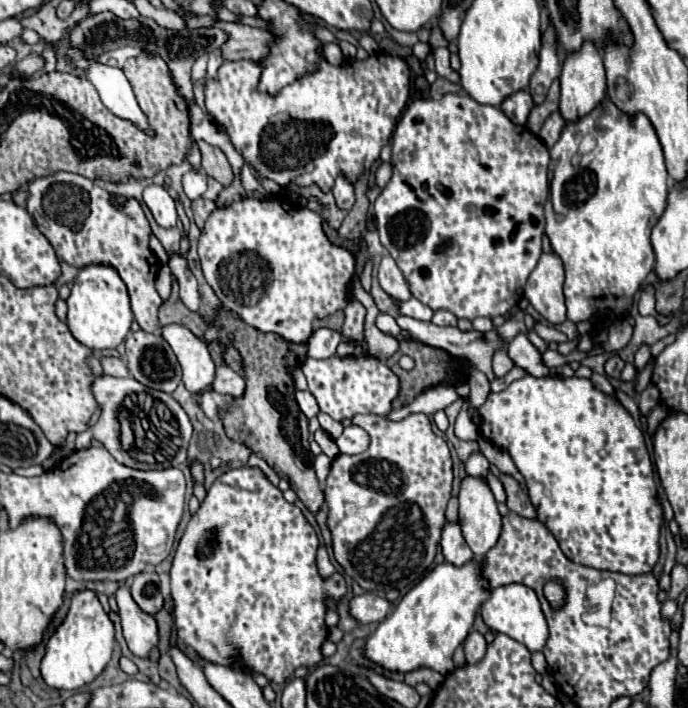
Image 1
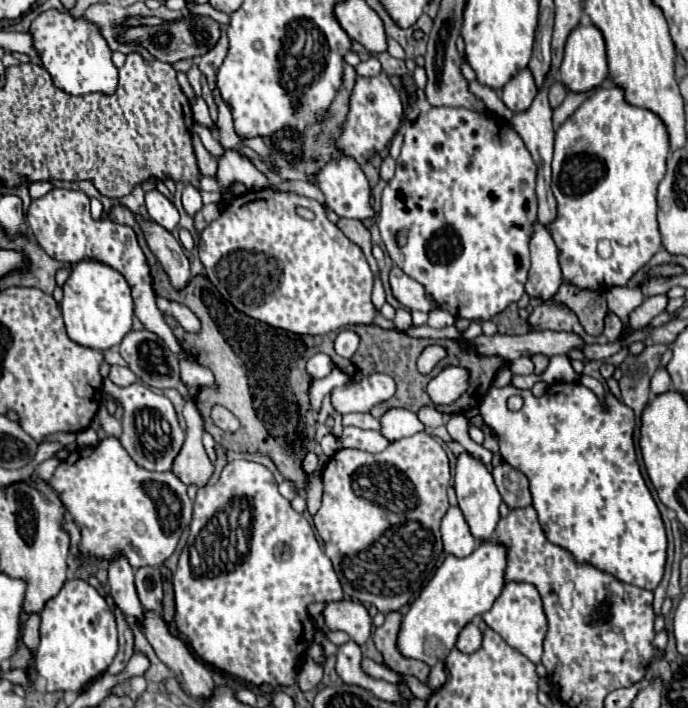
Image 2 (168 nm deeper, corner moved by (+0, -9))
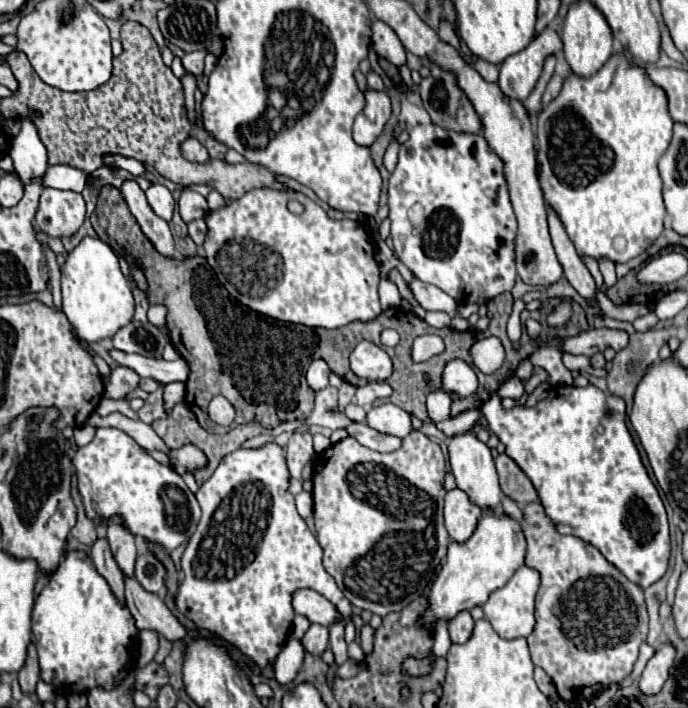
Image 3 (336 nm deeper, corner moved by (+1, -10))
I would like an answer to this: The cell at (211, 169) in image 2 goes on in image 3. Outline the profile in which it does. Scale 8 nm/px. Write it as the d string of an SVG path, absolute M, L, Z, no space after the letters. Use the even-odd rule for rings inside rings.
M189 137L189 139L183 141L181 151L183 151L183 157L187 161L195 161L195 163L207 163L209 161L207 149L197 139L193 139L193 137Z

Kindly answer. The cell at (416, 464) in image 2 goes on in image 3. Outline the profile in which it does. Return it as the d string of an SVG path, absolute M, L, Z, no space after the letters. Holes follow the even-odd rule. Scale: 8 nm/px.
M411 431L393 453L371 451L353 437L347 437L317 457L313 473L317 541L325 551L323 565L327 573L337 581L351 605L385 617L391 611L401 611L429 591L449 547L449 535L443 525L445 473L441 447L421 431Z

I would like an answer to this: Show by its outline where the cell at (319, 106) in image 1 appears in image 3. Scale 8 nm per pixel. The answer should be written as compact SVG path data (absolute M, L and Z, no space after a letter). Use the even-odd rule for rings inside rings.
M365 91L365 107L357 115L353 125L353 139L361 147L371 147L373 141L381 135L385 123L391 117L391 99L387 91Z

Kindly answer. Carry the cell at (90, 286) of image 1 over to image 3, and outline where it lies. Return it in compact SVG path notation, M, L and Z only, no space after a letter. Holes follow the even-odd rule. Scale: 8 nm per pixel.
M85 237L69 255L61 269L61 291L63 291L63 313L67 315L77 337L95 343L111 339L121 327L133 319L135 301L131 295L129 281L119 269L119 261L111 247L95 237Z

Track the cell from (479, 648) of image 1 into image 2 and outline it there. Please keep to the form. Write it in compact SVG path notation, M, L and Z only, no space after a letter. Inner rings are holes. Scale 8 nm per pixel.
M468 622L456 640L456 648L464 654L472 654L474 650L478 650L478 646L482 644L482 632L478 630L478 626L474 622Z

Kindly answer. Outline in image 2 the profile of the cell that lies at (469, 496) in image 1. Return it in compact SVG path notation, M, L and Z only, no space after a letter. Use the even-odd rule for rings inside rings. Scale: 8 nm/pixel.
M462 452L456 460L456 474L454 474L454 488L456 488L456 494L458 494L458 506L460 510L466 514L466 520L470 524L470 530L474 534L474 538L478 540L488 540L492 538L494 534L494 528L498 524L498 506L502 502L500 494L498 494L498 488L494 484L494 478L492 474L488 472L488 468L478 460L474 458L472 454L468 452Z

